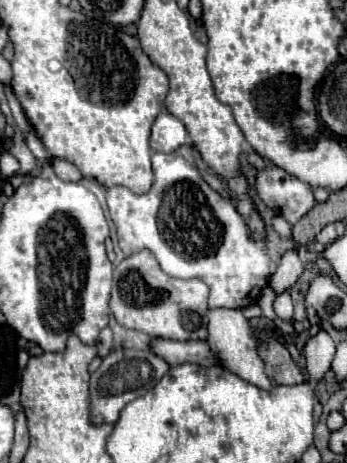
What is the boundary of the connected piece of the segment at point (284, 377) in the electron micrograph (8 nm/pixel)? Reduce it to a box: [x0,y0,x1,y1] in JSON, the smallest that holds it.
[260,334,304,384]

